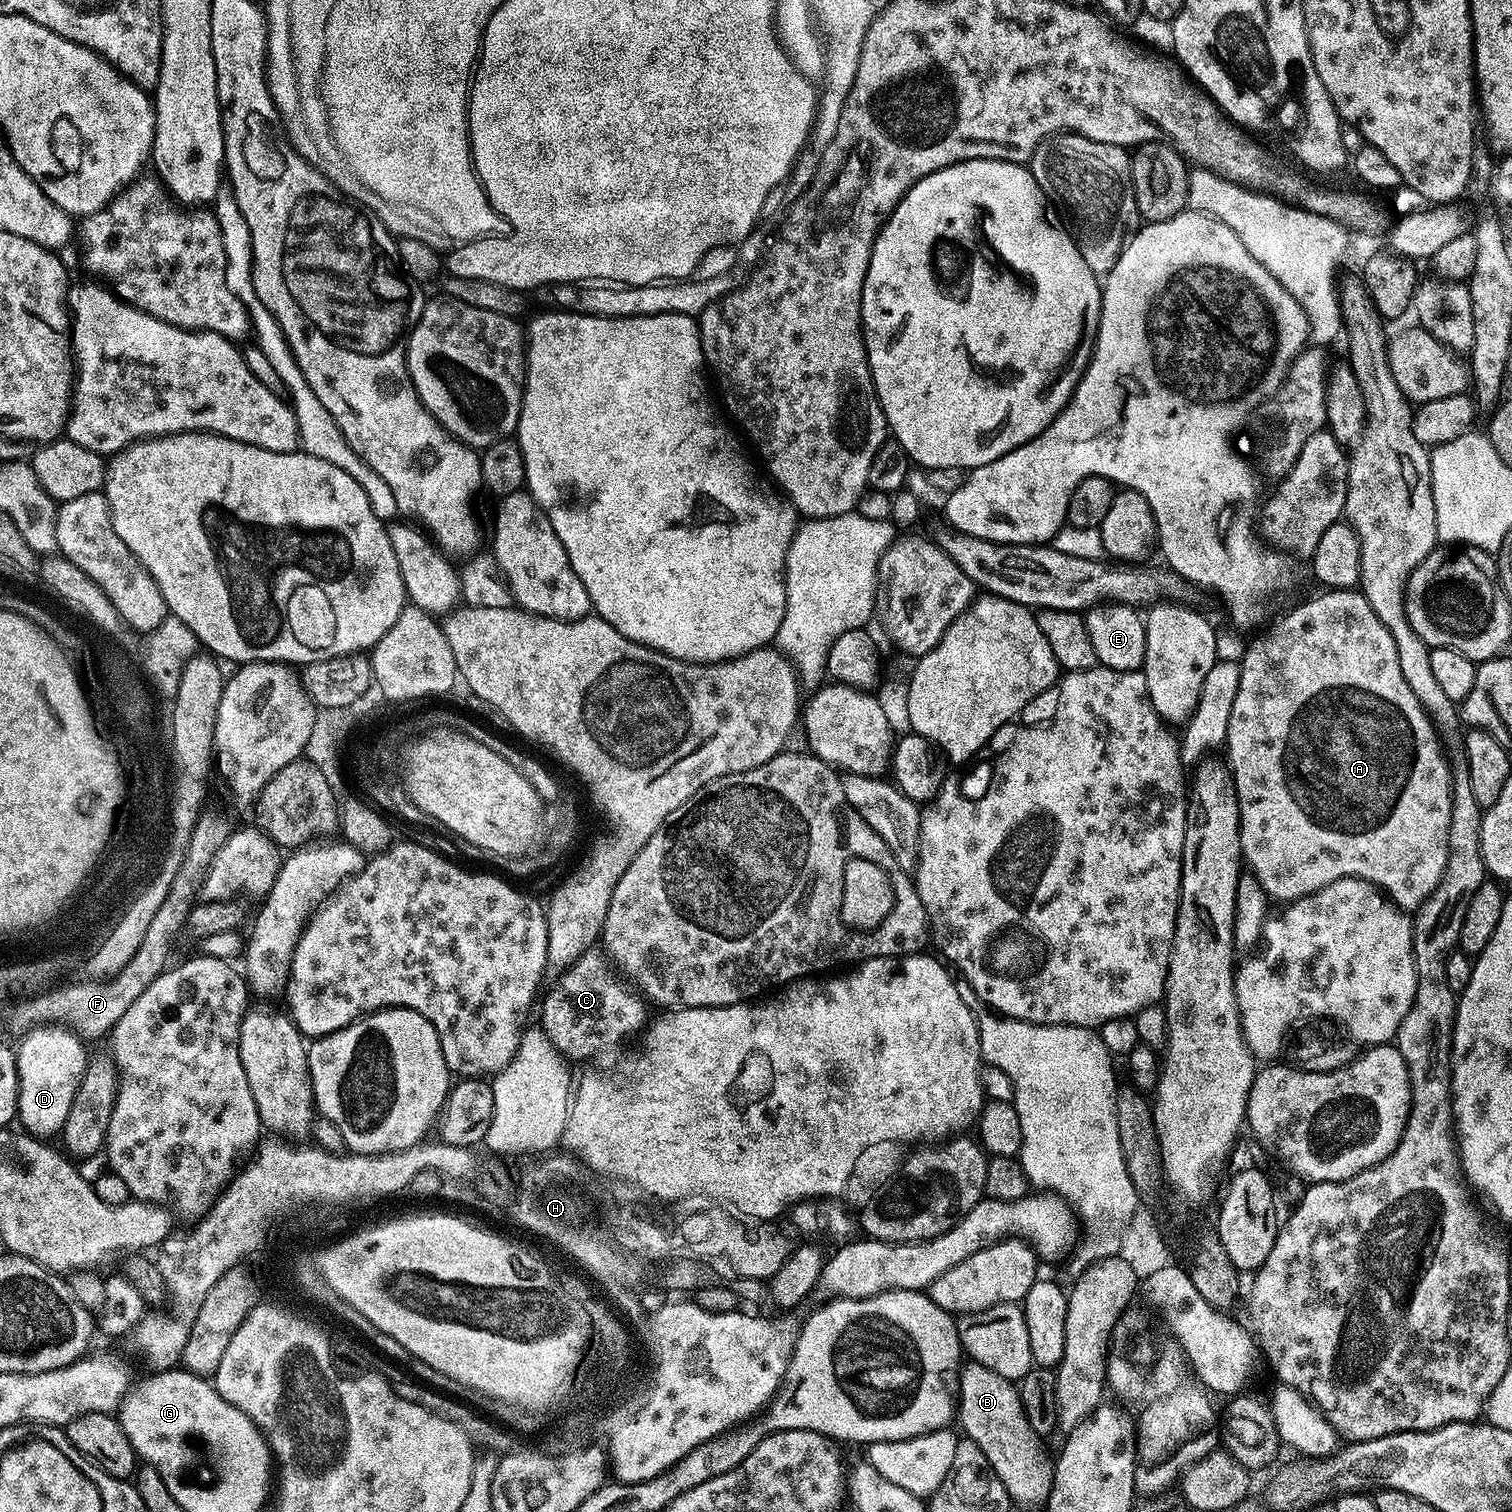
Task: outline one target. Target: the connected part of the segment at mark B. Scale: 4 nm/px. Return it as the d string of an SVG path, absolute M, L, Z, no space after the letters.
M965 1363L961 1367L956 1386L955 1415L960 1420L959 1431L986 1454L986 1462L1002 1478L1006 1486L1009 1501L1016 1504L1037 1504L1043 1506L1048 1502L1052 1489L1053 1465L1048 1464L1040 1452L1041 1437L1028 1424L1024 1407L1020 1402L1020 1389L1013 1381L986 1370L986 1366Z

